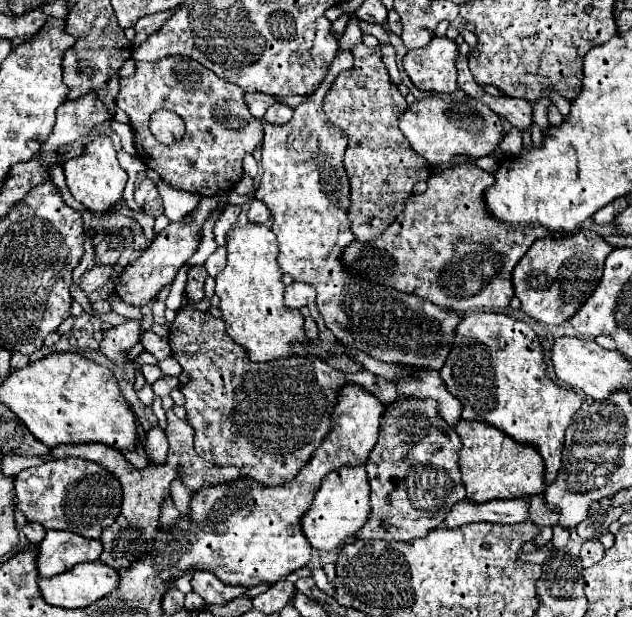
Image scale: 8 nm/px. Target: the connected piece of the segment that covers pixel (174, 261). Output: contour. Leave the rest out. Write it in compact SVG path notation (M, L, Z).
M220 193L220 195L214 195L214 197L202 197L200 199L200 205L194 213L186 215L182 221L178 223L170 223L166 229L162 229L156 237L156 241L152 241L150 249L140 257L136 259L134 263L126 265L126 269L122 269L118 273L118 279L116 279L116 287L114 287L114 293L128 305L134 305L134 307L144 307L148 301L152 301L158 291L172 283L178 269L196 253L198 249L198 229L204 225L204 221L210 217L210 213L218 207L218 205L224 205L228 201L228 193Z

